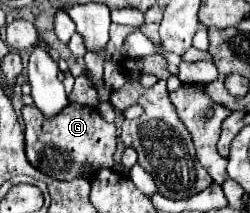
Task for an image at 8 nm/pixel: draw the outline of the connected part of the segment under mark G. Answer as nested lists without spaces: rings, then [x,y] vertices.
[[[68,104],[60,114],[44,118],[36,106],[24,106],[22,118],[26,124],[26,156],[40,172],[56,180],[74,180],[76,176],[82,176],[86,166],[94,170],[114,166],[116,126],[106,122],[96,108],[84,104]]]

